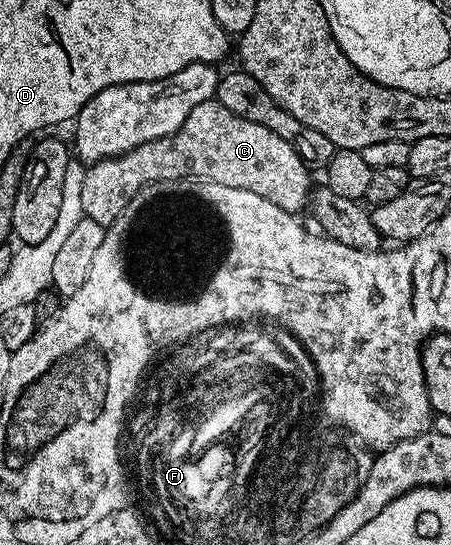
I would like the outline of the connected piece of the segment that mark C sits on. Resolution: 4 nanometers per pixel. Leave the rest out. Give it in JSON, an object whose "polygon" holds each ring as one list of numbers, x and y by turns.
{"polygon":[[215,99,206,103,198,103,190,115,186,115,186,123,173,137,154,139,150,143,142,143,134,147,130,152,120,157,105,157,103,161,95,162,85,168,82,179,82,211,84,216,94,219,94,223,105,227,112,225,114,219,138,195,140,189,147,185,153,185,159,181,187,181,199,179,202,181,213,181,222,183,226,187,242,187,254,191,254,195,262,195,262,199,270,199,278,207,287,209,289,213,299,214,300,208,307,206,310,194,314,188,314,182,308,178,309,166,304,160,270,127,262,127,258,123,250,123,245,117,234,115,226,111]]}

